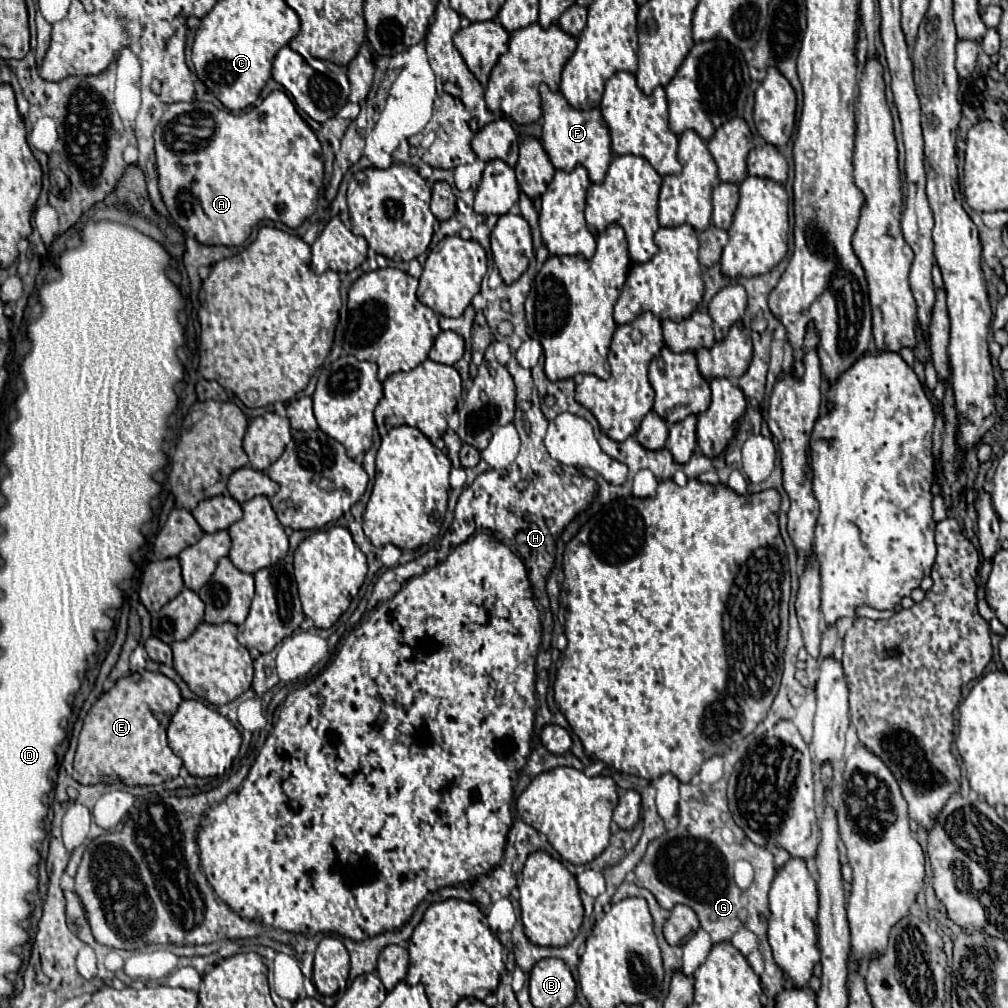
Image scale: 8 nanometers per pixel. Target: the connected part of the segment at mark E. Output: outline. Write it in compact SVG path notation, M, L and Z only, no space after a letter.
M144 670L142 674L134 672L126 678L120 678L110 692L106 692L92 704L92 708L84 718L84 726L78 738L78 750L74 758L74 774L72 774L74 780L80 784L120 780L128 786L146 786L146 784L162 784L166 780L176 778L178 770L182 768L182 760L170 750L166 742L166 728L172 714L178 710L180 702L182 696L176 682L172 682L164 674Z

